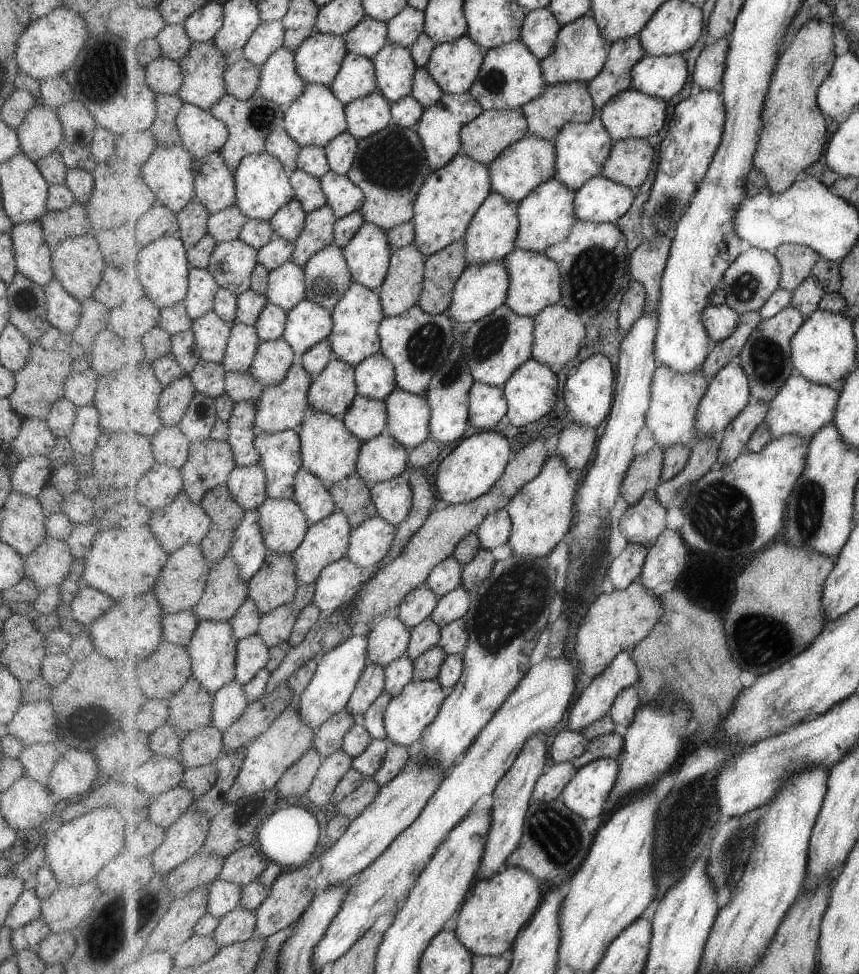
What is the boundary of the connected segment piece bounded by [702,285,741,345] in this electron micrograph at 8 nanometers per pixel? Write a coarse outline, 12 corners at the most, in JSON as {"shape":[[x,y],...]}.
{"shape":[[722,286],[703,322],[713,344],[731,337],[741,314],[726,304]]}

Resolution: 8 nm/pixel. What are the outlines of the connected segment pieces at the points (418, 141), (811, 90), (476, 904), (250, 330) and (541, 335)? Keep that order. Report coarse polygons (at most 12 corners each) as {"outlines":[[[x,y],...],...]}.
{"outlines":[[[393,123],[358,141],[347,175],[365,222],[414,219],[433,170],[420,134]],[[813,19],[779,57],[754,165],[789,190],[827,144],[836,58]],[[535,876],[477,881],[453,930],[475,955],[512,950],[541,906]],[[234,324],[222,362],[249,371],[262,340],[255,325]],[[563,302],[534,318],[534,358],[558,369],[583,348],[581,314]]]}

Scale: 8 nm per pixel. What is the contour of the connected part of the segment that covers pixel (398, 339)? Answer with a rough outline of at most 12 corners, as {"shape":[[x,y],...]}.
{"shape":[[449,314],[382,320],[400,389],[422,395],[452,351]]}

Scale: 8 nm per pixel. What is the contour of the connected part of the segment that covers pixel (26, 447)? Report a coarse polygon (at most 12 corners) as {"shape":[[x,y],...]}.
{"shape":[[24,419],[9,451],[19,459],[50,453],[44,419]]}

